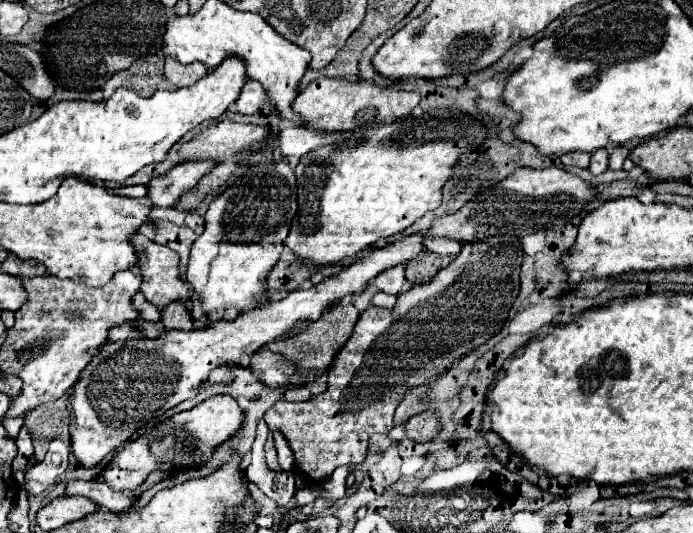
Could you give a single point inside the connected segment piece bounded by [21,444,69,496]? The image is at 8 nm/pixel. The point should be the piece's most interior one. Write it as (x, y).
(47, 472)

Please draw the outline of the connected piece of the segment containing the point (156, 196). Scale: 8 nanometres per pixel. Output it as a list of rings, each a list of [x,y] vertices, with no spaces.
[[[199,160],[199,162],[185,162],[179,166],[173,166],[165,176],[153,178],[149,184],[147,198],[153,202],[153,206],[173,206],[185,192],[197,186],[197,182],[209,174],[209,170],[215,166],[215,160]]]

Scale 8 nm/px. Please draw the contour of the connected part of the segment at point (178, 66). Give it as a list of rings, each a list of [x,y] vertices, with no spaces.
[[[165,58],[165,78],[177,86],[193,86],[197,80],[201,80],[209,70],[201,64],[201,62],[193,62],[193,64],[181,64],[177,58]]]

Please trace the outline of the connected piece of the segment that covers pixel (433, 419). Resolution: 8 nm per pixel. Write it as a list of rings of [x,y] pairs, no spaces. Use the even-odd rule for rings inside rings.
[[[433,410],[421,412],[417,416],[413,416],[407,422],[407,438],[413,442],[431,442],[433,438],[437,438],[439,430],[443,428],[443,424],[437,420],[437,414]]]

